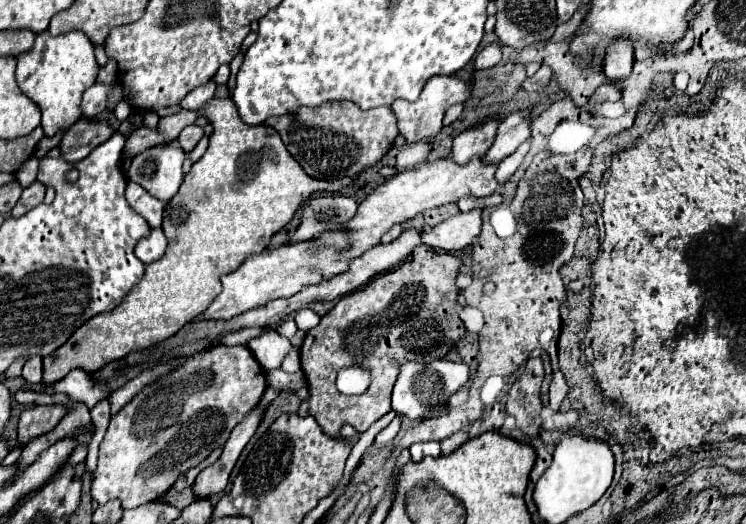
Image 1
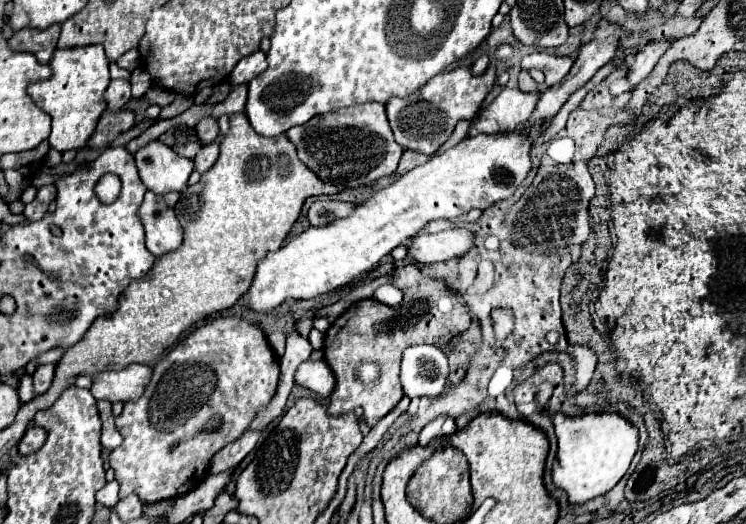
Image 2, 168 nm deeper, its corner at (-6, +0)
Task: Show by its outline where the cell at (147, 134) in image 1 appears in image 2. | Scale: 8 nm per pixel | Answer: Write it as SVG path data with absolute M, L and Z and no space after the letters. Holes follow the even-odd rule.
M178 125L174 129L168 129L166 133L162 133L158 137L158 141L162 141L164 145L172 147L178 155L194 159L196 153L202 149L202 141L196 135L194 127L186 127L186 125Z

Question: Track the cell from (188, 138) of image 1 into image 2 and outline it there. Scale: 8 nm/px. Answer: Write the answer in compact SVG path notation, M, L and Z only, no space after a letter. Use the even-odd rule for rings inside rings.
M204 117L204 119L200 119L198 125L196 125L196 133L198 133L198 137L200 137L200 141L202 141L204 145L212 143L212 141L218 137L218 133L220 133L220 129L218 129L218 119L214 119L214 117Z

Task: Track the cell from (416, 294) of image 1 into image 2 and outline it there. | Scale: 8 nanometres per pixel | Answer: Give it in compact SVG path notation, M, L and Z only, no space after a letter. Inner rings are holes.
M416 265L396 269L394 285L404 291L404 301L400 307L388 307L374 299L360 301L340 315L336 323L332 323L324 339L326 361L336 375L336 389L328 411L332 415L340 415L362 407L368 427L374 427L374 423L390 413L402 399L402 383L398 375L402 351L418 343L444 347L450 339L462 335L472 321L468 309L456 299L452 289L440 279L426 277ZM364 361L382 365L382 373L374 383L356 381L356 367Z

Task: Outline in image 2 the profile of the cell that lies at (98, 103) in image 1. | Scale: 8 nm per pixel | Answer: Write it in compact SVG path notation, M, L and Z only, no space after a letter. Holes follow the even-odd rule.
M126 79L110 81L110 85L108 85L106 93L104 93L104 99L106 99L110 111L122 109L130 101L130 83Z

